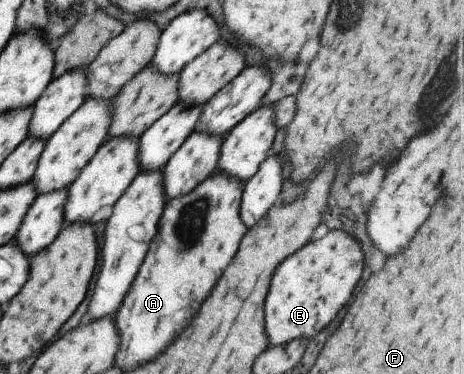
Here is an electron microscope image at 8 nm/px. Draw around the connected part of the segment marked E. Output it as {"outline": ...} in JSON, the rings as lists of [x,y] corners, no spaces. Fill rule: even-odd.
{"outline":[[[330,230],[320,240],[312,240],[288,256],[274,270],[264,302],[264,332],[270,344],[284,344],[300,336],[312,338],[334,320],[360,278],[362,250],[358,244],[350,233]]]}

